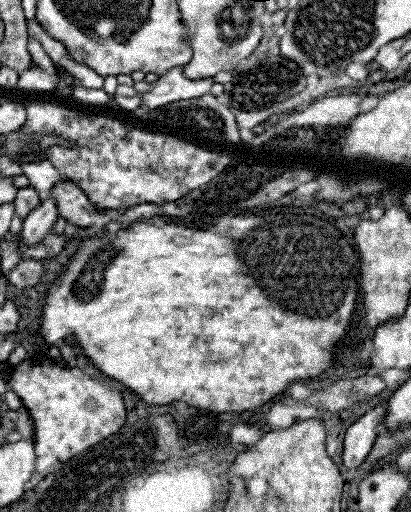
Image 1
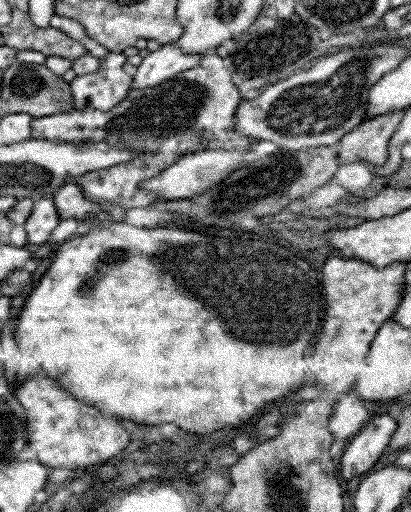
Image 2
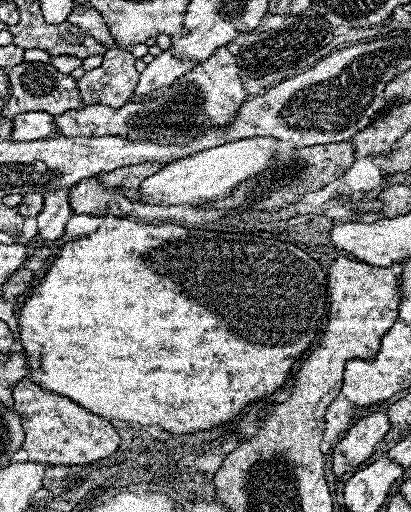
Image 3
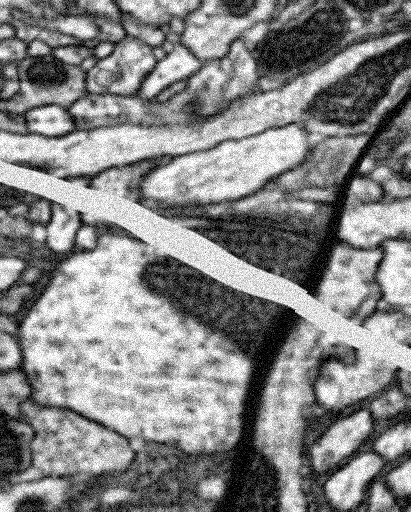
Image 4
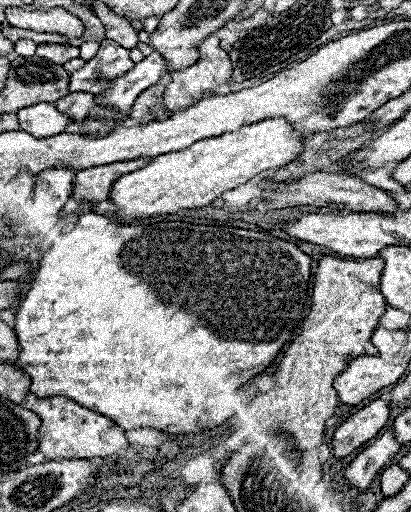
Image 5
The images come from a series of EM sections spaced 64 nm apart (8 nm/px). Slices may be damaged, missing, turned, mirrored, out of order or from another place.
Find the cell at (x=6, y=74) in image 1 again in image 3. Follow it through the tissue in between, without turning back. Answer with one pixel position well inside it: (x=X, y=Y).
(x=5, y=57)

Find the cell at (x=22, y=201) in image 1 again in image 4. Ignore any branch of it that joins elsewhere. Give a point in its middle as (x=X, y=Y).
(x=40, y=212)

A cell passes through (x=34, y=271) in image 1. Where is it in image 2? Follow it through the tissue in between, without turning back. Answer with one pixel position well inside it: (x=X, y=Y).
(x=13, y=284)

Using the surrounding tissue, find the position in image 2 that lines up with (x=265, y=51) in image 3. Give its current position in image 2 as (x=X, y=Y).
(x=254, y=51)

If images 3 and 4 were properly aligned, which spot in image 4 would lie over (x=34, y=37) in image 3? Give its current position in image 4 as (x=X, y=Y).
(x=40, y=31)

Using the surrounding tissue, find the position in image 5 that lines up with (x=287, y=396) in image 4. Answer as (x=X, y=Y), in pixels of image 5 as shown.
(x=309, y=388)

